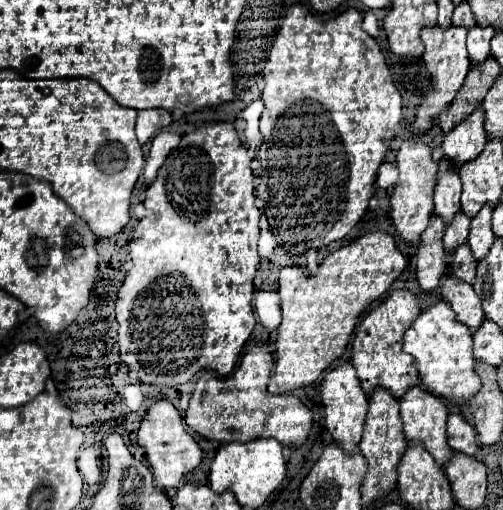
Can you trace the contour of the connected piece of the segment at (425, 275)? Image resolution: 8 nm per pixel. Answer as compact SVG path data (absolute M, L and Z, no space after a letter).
M432 216L426 232L422 234L422 246L416 252L416 278L424 292L432 292L438 288L440 278L446 272L446 250L442 246L444 226L438 216Z

